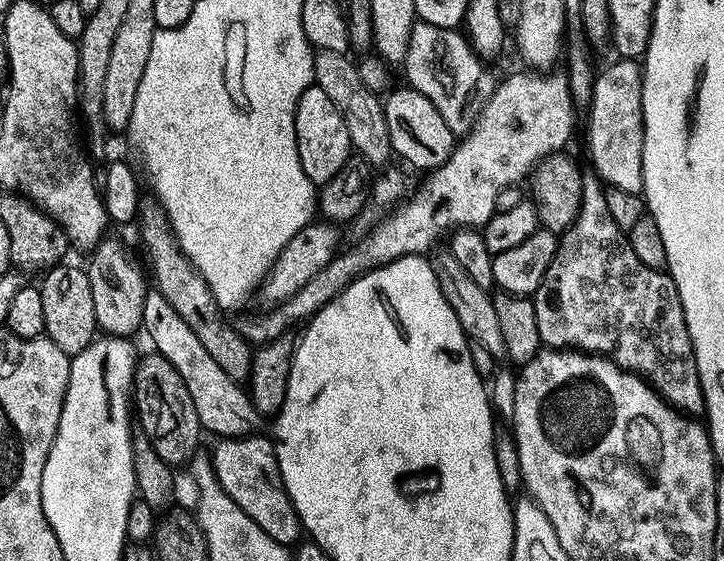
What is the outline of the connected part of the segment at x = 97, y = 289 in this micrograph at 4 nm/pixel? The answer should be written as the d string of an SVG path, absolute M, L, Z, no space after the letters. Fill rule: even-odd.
M105 238L91 249L92 261L86 264L90 278L90 291L94 297L94 318L101 333L121 338L135 337L135 332L146 320L146 294L149 285L144 285L140 268L128 257L128 248L120 240Z

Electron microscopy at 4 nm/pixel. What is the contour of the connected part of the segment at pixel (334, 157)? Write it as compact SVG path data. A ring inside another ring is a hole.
M315 86L308 88L302 98L298 98L296 107L296 145L298 146L298 158L302 162L302 170L306 170L306 178L310 178L313 185L322 186L342 170L342 166L353 155L352 139L346 130L346 122L330 102L330 98L321 88Z

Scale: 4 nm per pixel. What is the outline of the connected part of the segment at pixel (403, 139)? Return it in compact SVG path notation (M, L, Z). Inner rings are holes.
M410 86L403 87L389 91L383 101L384 117L390 134L392 151L397 157L401 156L406 163L413 164L416 168L431 170L442 166L446 158L450 158L452 149L456 147L457 137L452 135L450 126L446 126L442 114L438 114L438 106L434 106L434 102L426 98L426 94Z

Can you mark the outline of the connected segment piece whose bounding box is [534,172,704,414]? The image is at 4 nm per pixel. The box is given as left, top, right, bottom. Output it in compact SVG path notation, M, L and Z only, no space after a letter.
M585 173L582 186L582 206L579 207L578 218L568 227L567 231L559 233L556 242L556 253L554 254L554 262L550 262L550 270L546 270L546 278L542 278L542 282L538 286L534 303L536 313L538 314L538 334L540 335L541 345L547 346L552 350L579 350L589 354L599 354L607 356L613 360L619 368L623 368L626 372L631 372L652 385L659 392L663 400L667 400L669 404L678 412L685 414L700 414L704 412L704 391L700 385L700 375L698 374L698 366L696 365L696 355L694 354L694 346L690 338L690 330L686 326L686 314L682 310L682 302L680 295L676 289L676 284L672 281L672 277L667 271L651 268L646 266L646 262L642 262L642 258L638 258L638 254L634 254L631 239L619 228L615 222L615 218L608 208L607 191L605 190L603 181L600 180L595 173Z

